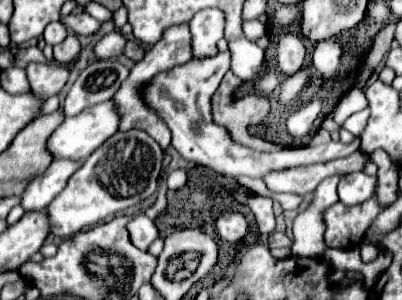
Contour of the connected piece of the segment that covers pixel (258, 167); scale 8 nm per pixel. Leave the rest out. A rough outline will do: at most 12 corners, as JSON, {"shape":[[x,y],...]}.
{"shape":[[230,52],[156,74],[142,100],[166,122],[172,146],[214,172],[268,172],[344,158],[360,148],[234,144],[214,124],[210,96]]}

